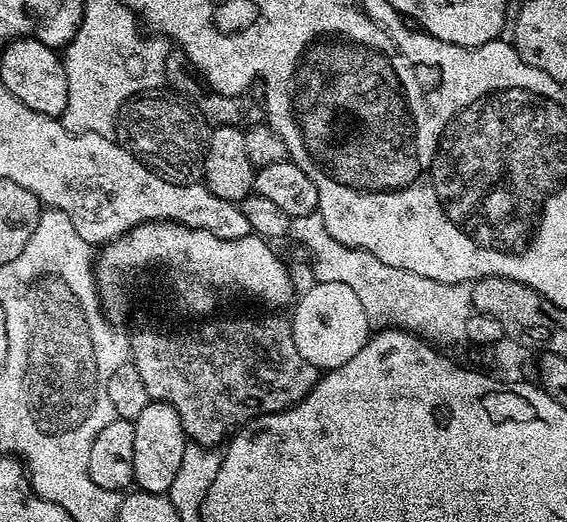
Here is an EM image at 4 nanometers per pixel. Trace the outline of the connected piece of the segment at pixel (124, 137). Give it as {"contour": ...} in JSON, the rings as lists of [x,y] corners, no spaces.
{"contour":[[[147,91],[124,102],[118,112],[118,124],[114,126],[114,137],[137,161],[143,161],[164,179],[177,185],[201,182],[206,140],[210,138],[206,116],[182,94],[162,92]]]}

